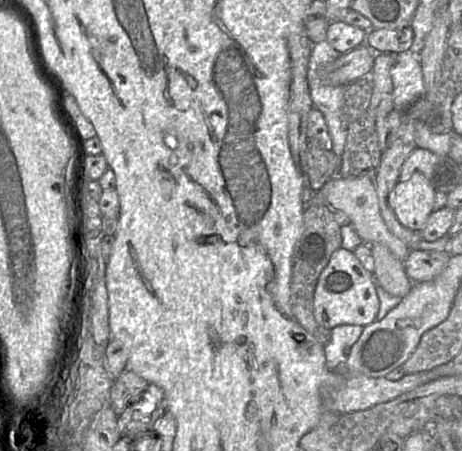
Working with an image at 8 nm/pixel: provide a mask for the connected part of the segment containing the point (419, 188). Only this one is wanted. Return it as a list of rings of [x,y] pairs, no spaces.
[[[421,173],[413,174],[408,180],[400,181],[394,190],[395,212],[399,221],[414,232],[420,232],[434,211],[436,191]]]

